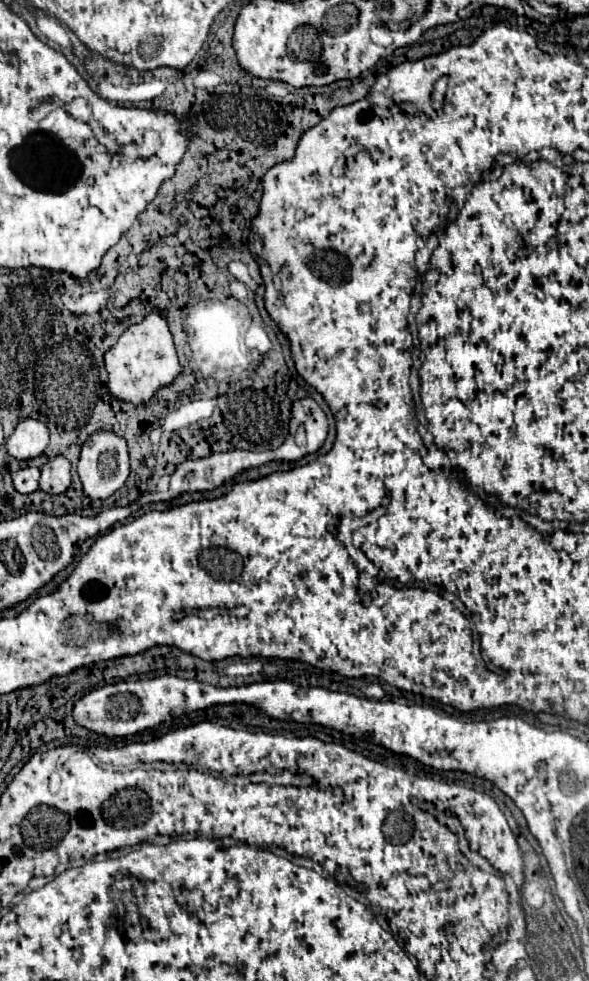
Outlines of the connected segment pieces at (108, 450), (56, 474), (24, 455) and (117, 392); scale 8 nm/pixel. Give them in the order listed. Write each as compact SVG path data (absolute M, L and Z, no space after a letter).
M97 432L93 434L81 450L79 466L77 466L79 478L83 482L83 492L91 500L105 500L117 490L121 490L129 478L129 452L127 452L127 442L119 438L113 432Z
M55 456L41 468L39 486L47 494L63 494L71 484L71 466L65 456Z
M21 420L11 434L11 438L5 442L7 452L17 460L31 460L43 454L43 450L49 444L49 430L39 420Z
M155 308L145 316L143 322L129 326L119 336L117 344L105 352L105 368L109 372L107 390L115 400L121 402L133 402L139 406L149 402L159 388L171 386L181 374L181 364L163 312Z

